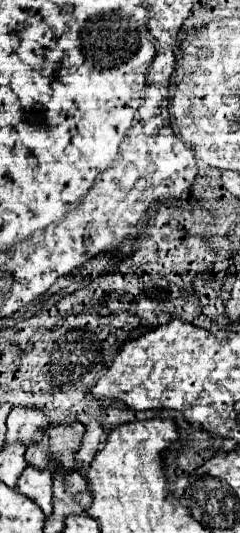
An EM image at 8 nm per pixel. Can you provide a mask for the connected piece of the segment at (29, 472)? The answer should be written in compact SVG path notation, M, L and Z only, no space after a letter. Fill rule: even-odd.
M31 465L21 473L21 479L17 481L17 489L29 497L33 503L37 503L45 517L53 515L53 493L51 493L51 481L53 471L51 465L45 471L39 471Z

